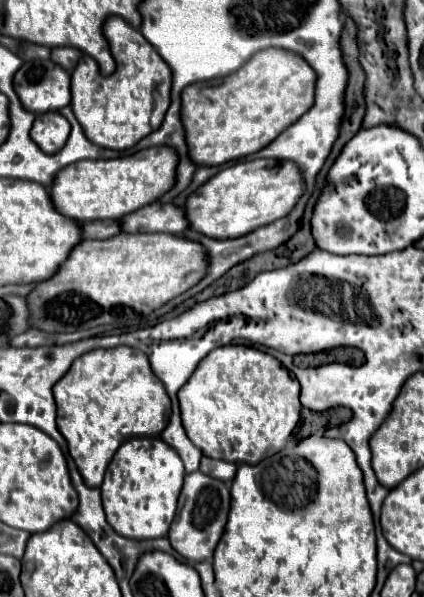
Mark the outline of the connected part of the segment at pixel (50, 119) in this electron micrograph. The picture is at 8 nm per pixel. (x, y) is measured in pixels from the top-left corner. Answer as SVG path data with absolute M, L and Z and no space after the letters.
M41 113L35 117L31 139L45 153L57 153L65 145L69 131L71 131L71 125L61 113Z

